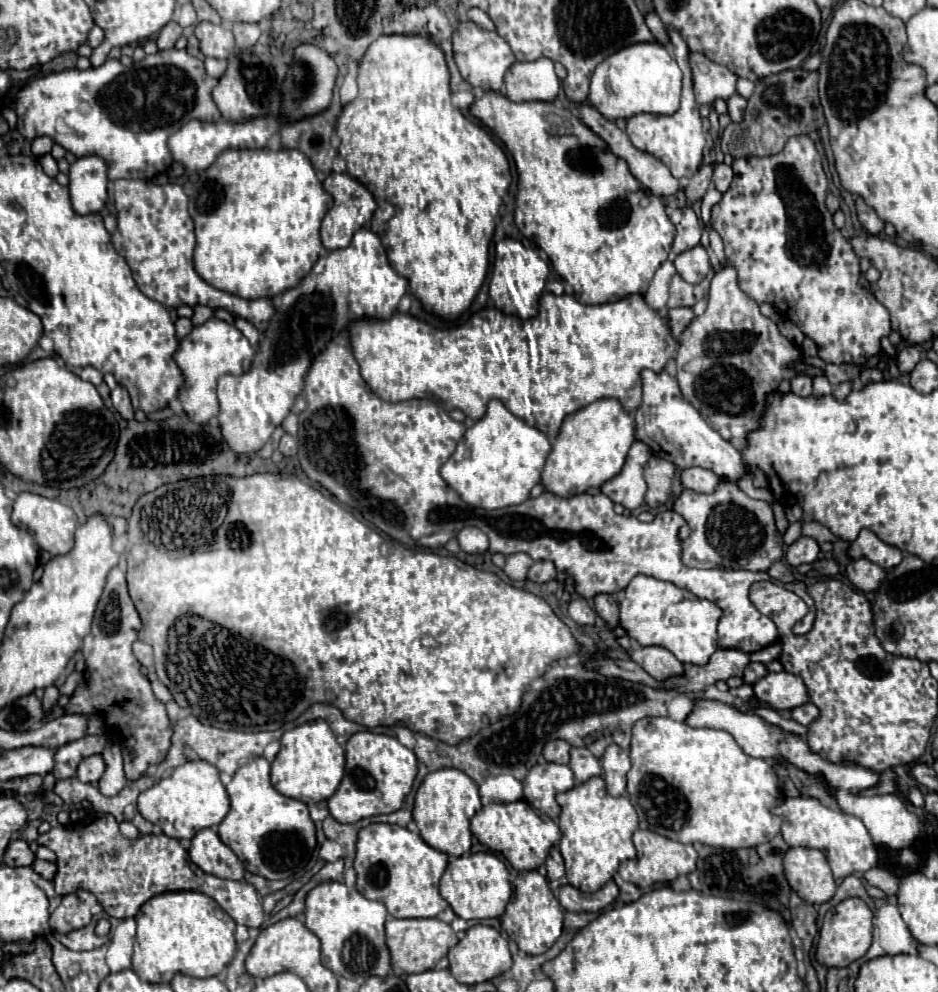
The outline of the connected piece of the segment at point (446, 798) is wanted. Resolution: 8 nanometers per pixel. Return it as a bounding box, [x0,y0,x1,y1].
[413,768,481,856]

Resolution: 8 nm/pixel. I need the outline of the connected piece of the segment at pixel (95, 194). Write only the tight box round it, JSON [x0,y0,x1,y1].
[69,156,107,214]

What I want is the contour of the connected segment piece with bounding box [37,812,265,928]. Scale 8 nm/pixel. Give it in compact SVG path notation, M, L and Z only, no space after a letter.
M95 812L87 820L75 822L73 828L51 828L49 834L41 834L37 838L37 844L51 848L59 858L59 872L53 878L55 892L65 896L73 890L89 890L97 896L107 916L135 918L139 908L153 896L193 890L211 896L235 920L235 924L243 924L247 928L261 928L263 924L265 914L261 896L253 884L245 880L235 882L205 874L191 862L179 840L173 840L165 834L145 834L135 840L125 838L111 814Z

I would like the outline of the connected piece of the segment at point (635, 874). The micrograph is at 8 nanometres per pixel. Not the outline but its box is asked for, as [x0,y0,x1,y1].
[619,830,697,890]

